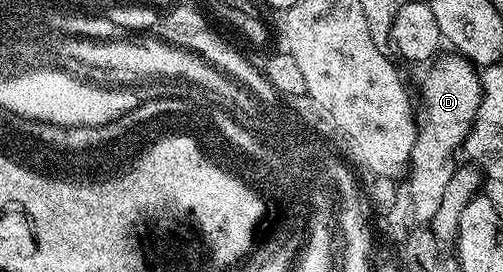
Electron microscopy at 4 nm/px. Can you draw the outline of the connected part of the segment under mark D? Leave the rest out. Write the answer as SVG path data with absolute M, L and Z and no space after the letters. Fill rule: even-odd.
M458 54L442 55L423 80L423 113L418 113L417 138L407 172L407 195L413 203L418 223L430 223L443 200L448 181L457 167L453 154L464 145L482 100L480 73L468 59Z

